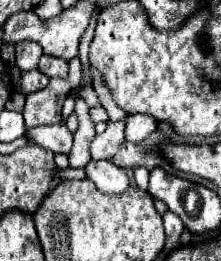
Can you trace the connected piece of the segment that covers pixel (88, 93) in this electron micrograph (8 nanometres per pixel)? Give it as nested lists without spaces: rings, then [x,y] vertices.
[[[92,85],[72,89],[72,91],[70,91],[70,95],[74,95],[74,97],[82,97],[90,107],[98,107],[98,105],[100,105],[100,103],[98,103],[98,95],[96,95],[96,91],[94,91],[94,87],[92,87]]]

